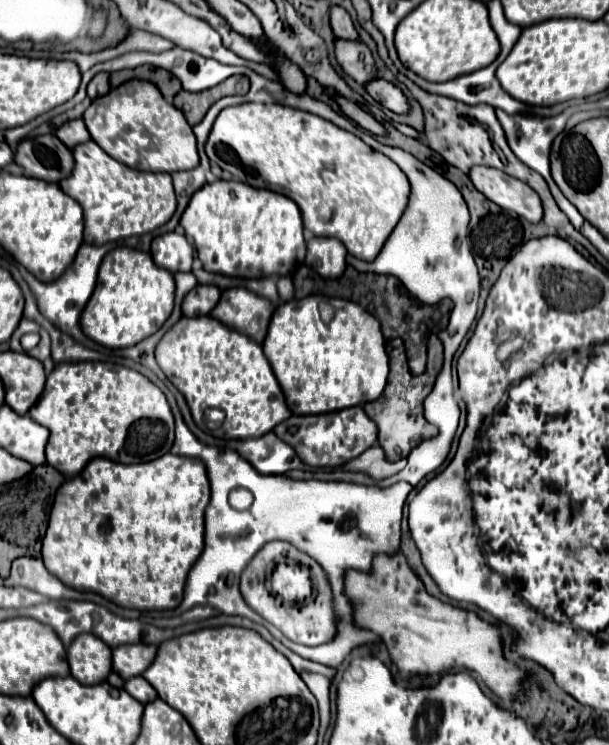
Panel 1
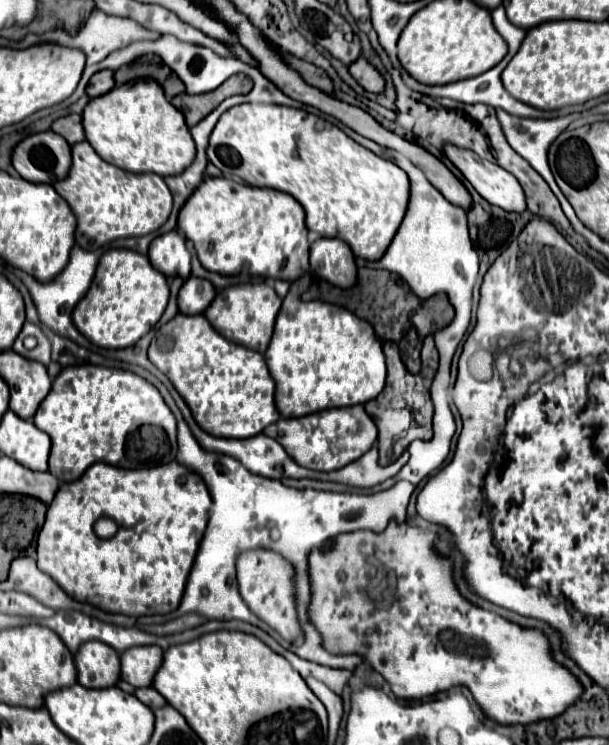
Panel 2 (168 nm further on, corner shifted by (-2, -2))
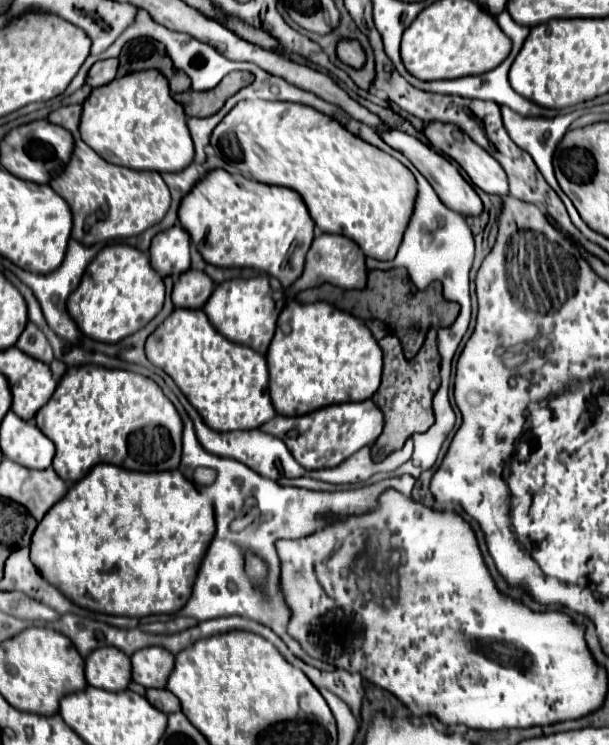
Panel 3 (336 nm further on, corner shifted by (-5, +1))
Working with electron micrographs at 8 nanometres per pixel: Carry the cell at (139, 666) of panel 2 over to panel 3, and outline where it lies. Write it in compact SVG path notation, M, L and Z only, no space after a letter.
M149 646L137 650L131 656L133 680L145 688L165 688L167 676L173 670L175 656L161 646Z

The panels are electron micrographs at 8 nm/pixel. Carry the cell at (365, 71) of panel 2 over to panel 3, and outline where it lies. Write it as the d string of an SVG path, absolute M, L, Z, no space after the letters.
M341 40L337 44L337 56L341 62L353 66L355 70L361 70L365 66L365 52L357 40Z

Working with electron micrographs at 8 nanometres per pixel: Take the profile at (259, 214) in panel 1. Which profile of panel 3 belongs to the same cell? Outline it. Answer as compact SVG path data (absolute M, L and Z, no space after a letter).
M211 170L193 186L193 190L181 202L179 222L189 232L205 262L221 268L255 268L267 272L269 276L275 276L287 290L301 276L305 254L313 242L313 220L297 192L281 186L261 184L241 174L231 176L225 170Z

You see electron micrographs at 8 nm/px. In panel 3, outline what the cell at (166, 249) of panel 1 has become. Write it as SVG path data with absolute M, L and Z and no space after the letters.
M175 224L169 230L159 232L149 248L151 266L159 270L159 276L179 276L189 270L189 234Z

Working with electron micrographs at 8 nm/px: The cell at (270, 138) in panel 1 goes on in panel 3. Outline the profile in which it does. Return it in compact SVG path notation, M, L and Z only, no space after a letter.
M241 100L213 130L211 146L243 176L299 192L323 232L351 238L365 256L395 258L413 214L417 180L399 160L353 136L331 116L305 104Z

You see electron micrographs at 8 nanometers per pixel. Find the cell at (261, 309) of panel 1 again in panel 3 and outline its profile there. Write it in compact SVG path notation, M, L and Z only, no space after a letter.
M257 276L257 278L235 278L219 284L215 288L215 294L207 300L207 306L203 306L203 312L209 316L211 324L219 334L223 334L227 340L251 346L253 350L265 354L269 348L269 342L275 332L275 322L279 312L285 306L285 294L275 292L269 286L269 276Z

